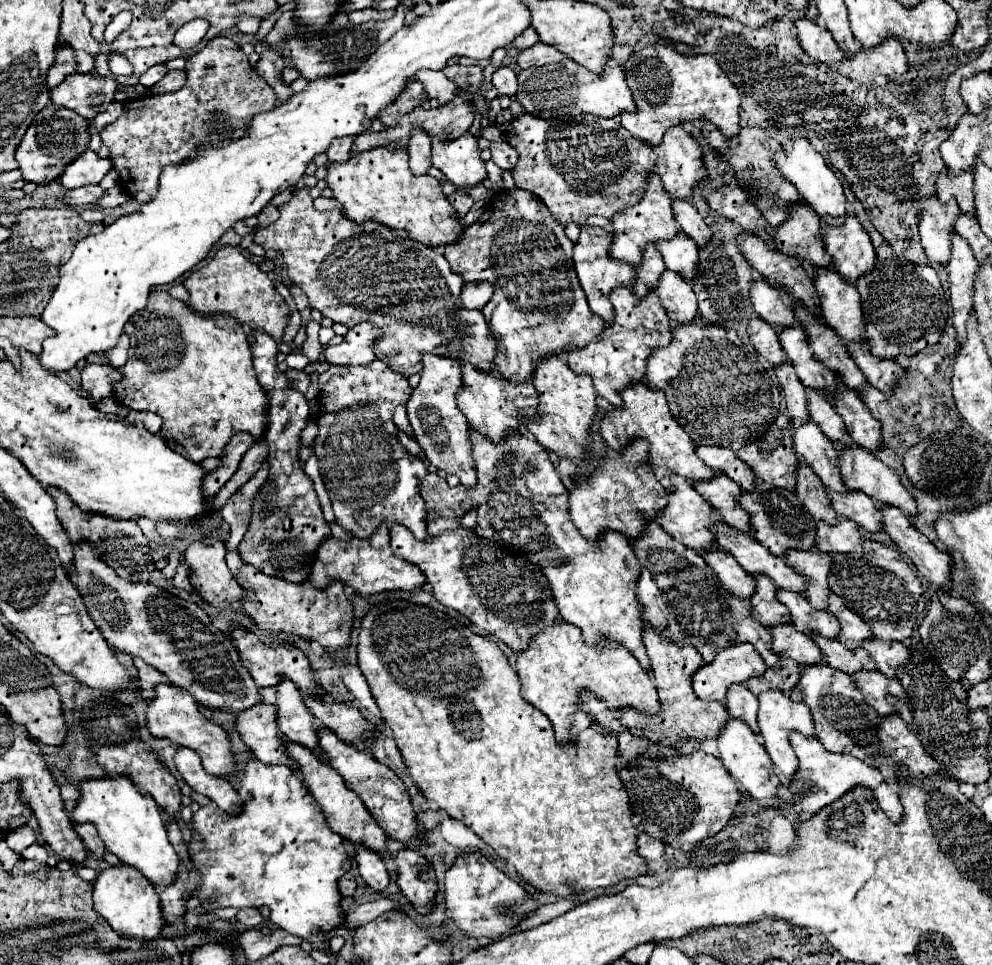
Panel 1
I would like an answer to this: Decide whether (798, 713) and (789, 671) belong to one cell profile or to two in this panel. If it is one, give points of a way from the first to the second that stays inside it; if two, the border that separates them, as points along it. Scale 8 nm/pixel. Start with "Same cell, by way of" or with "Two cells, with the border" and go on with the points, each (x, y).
Two cells, with the border (758, 697), (759, 693), (764, 693), (770, 691), (771, 689), (778, 689), (779, 691), (789, 693)

